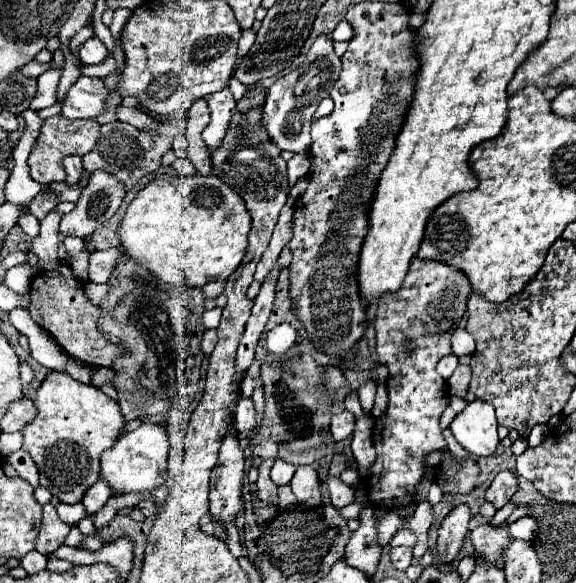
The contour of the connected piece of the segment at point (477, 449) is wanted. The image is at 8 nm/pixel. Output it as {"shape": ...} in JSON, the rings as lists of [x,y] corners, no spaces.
{"shape":[[[472,401],[462,413],[458,413],[450,425],[458,443],[474,457],[494,455],[498,439],[498,421],[494,409],[486,401]]]}

